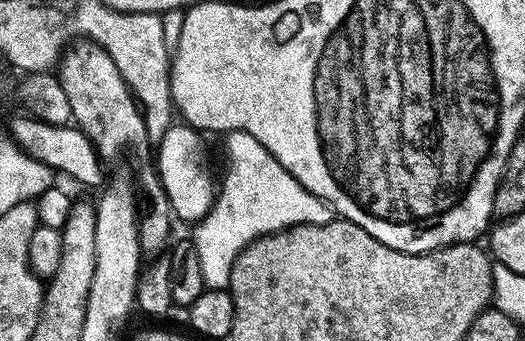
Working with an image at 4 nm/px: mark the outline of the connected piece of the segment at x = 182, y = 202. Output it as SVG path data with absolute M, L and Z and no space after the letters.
M173 125L158 145L160 184L166 189L172 214L179 222L181 219L191 225L198 225L207 219L218 198L218 183L212 180L212 167L208 164L208 147L204 139L205 136L195 127Z

